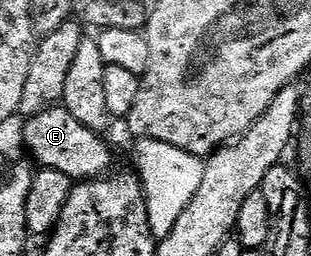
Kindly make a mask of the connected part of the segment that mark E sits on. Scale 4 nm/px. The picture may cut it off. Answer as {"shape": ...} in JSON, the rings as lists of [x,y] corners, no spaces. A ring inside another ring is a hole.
{"shape":[[[63,105],[47,109],[38,115],[30,115],[25,122],[25,147],[33,154],[32,162],[41,169],[63,173],[74,181],[95,179],[110,174],[113,155],[102,136],[87,129],[83,121],[75,121]]]}

